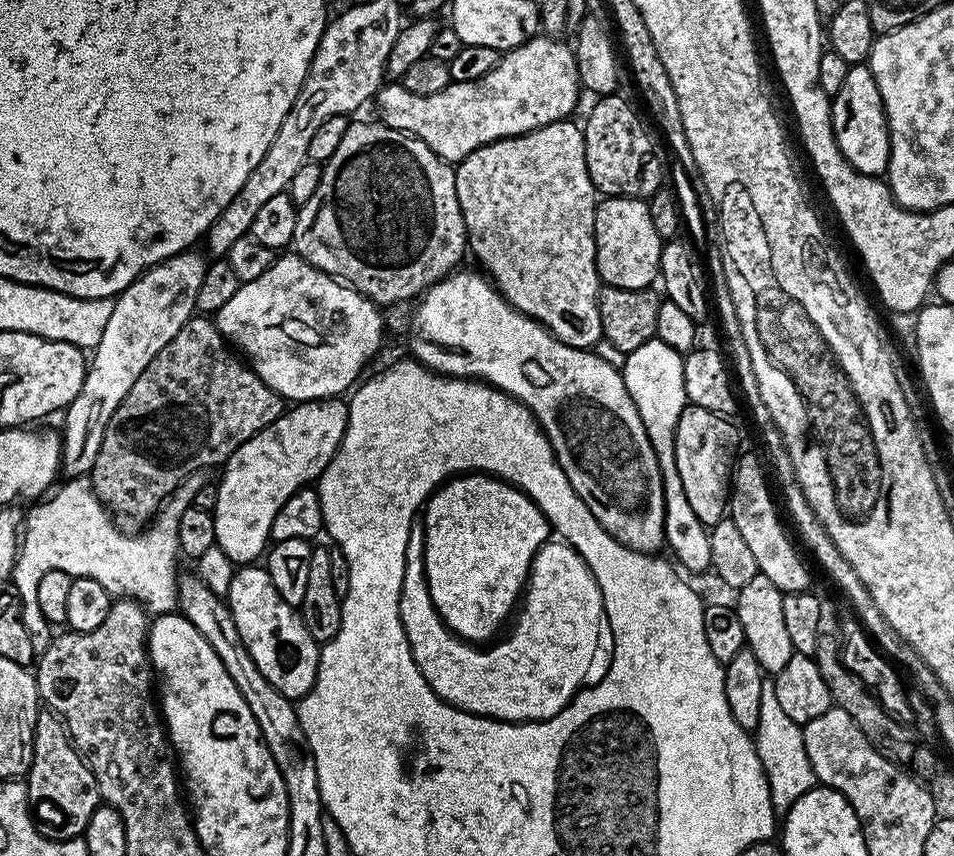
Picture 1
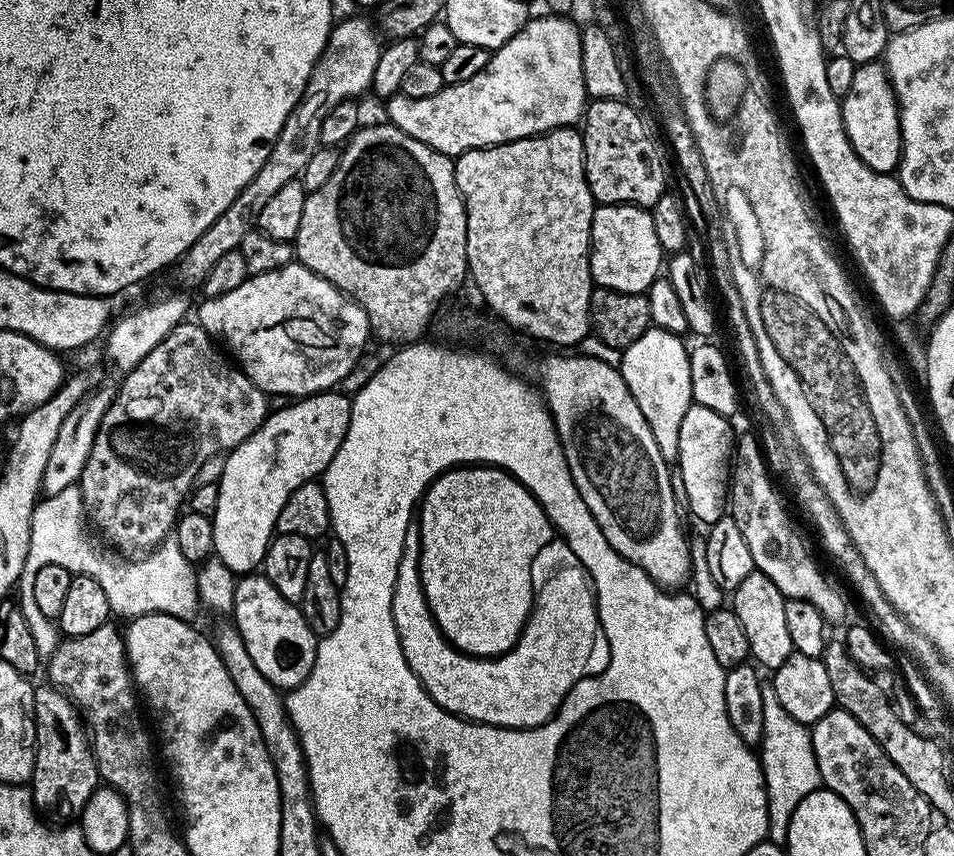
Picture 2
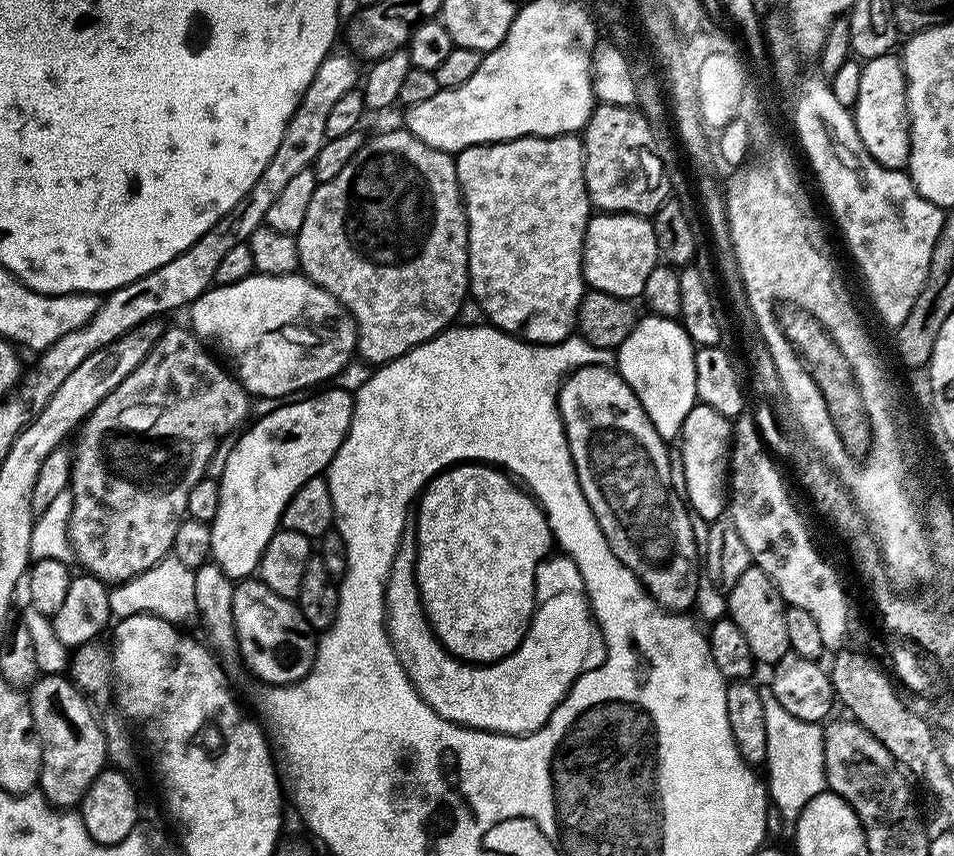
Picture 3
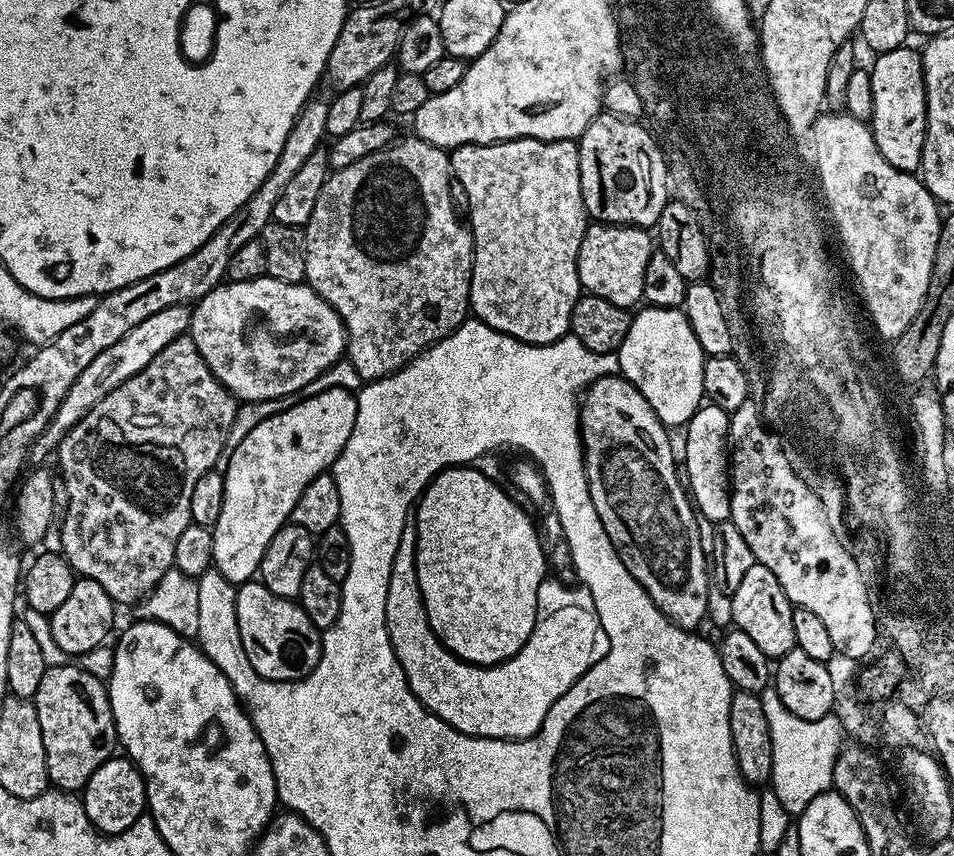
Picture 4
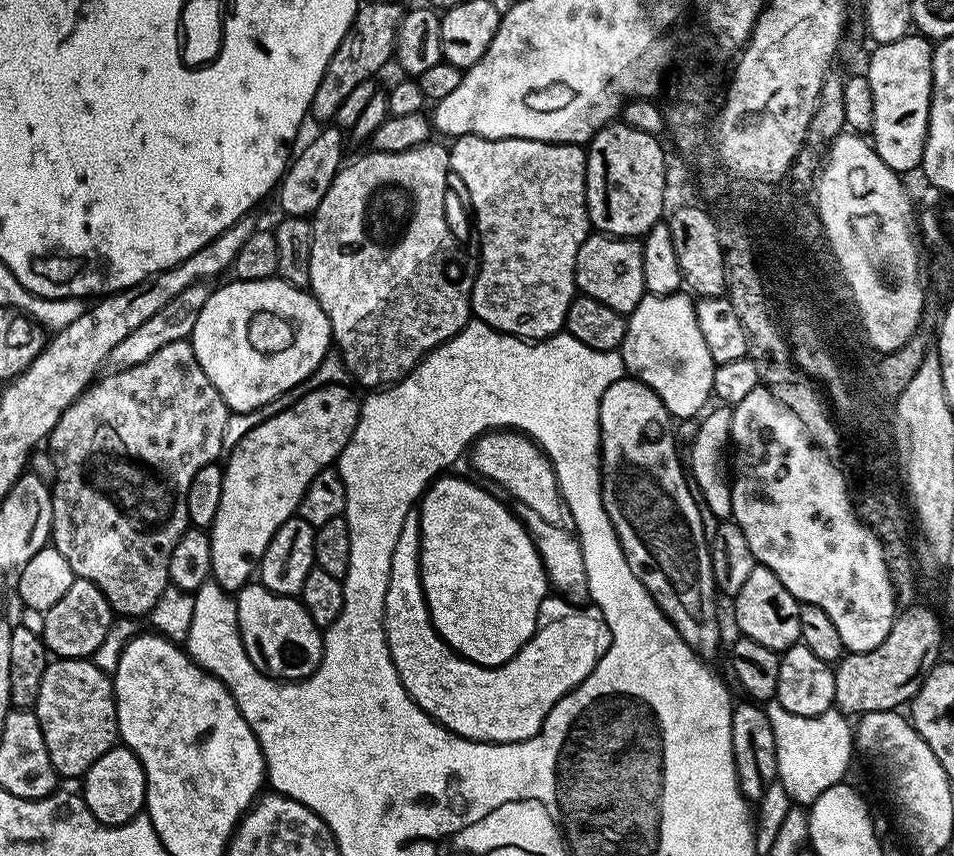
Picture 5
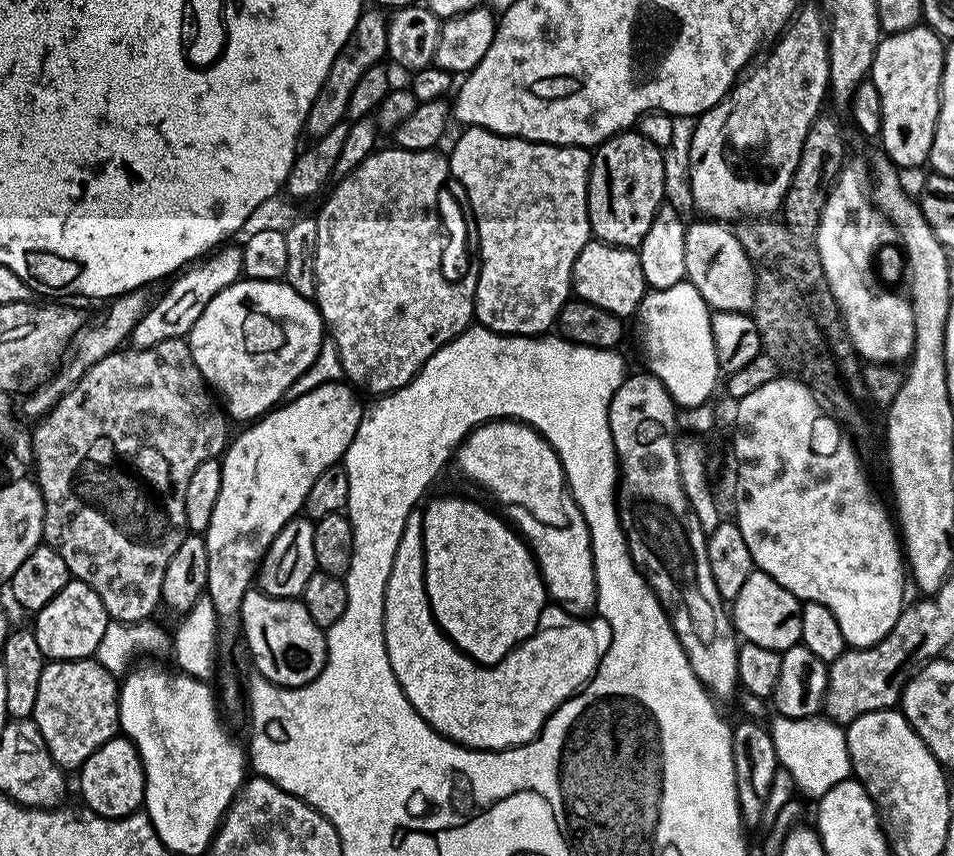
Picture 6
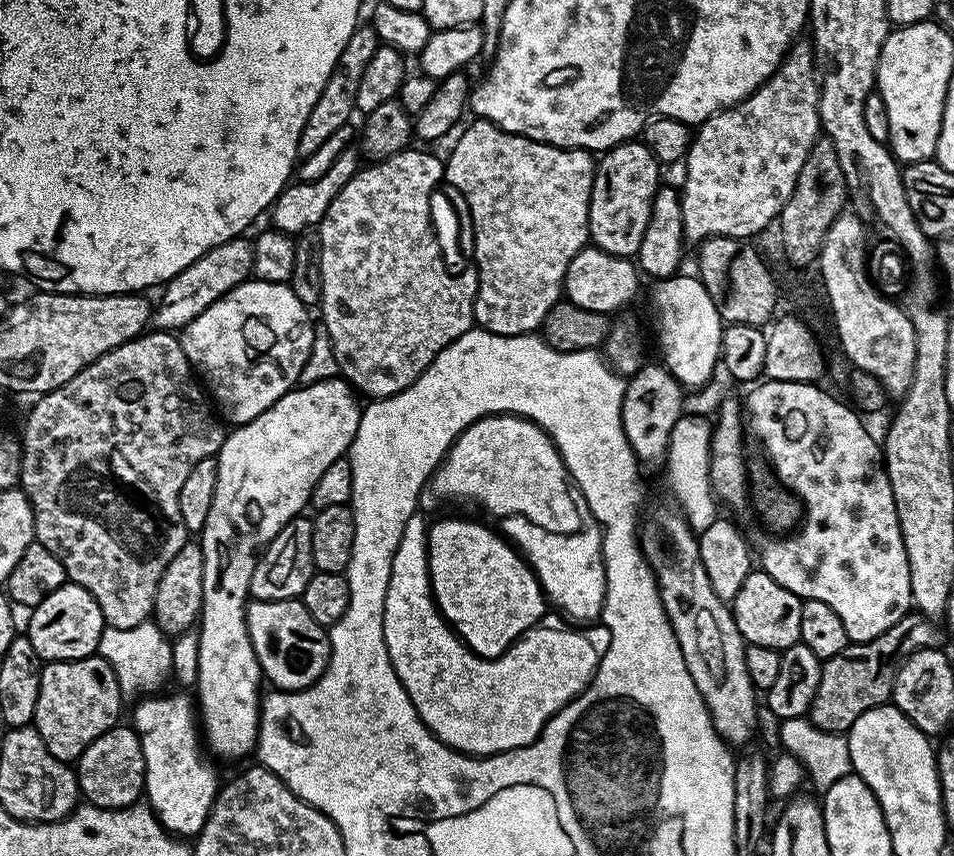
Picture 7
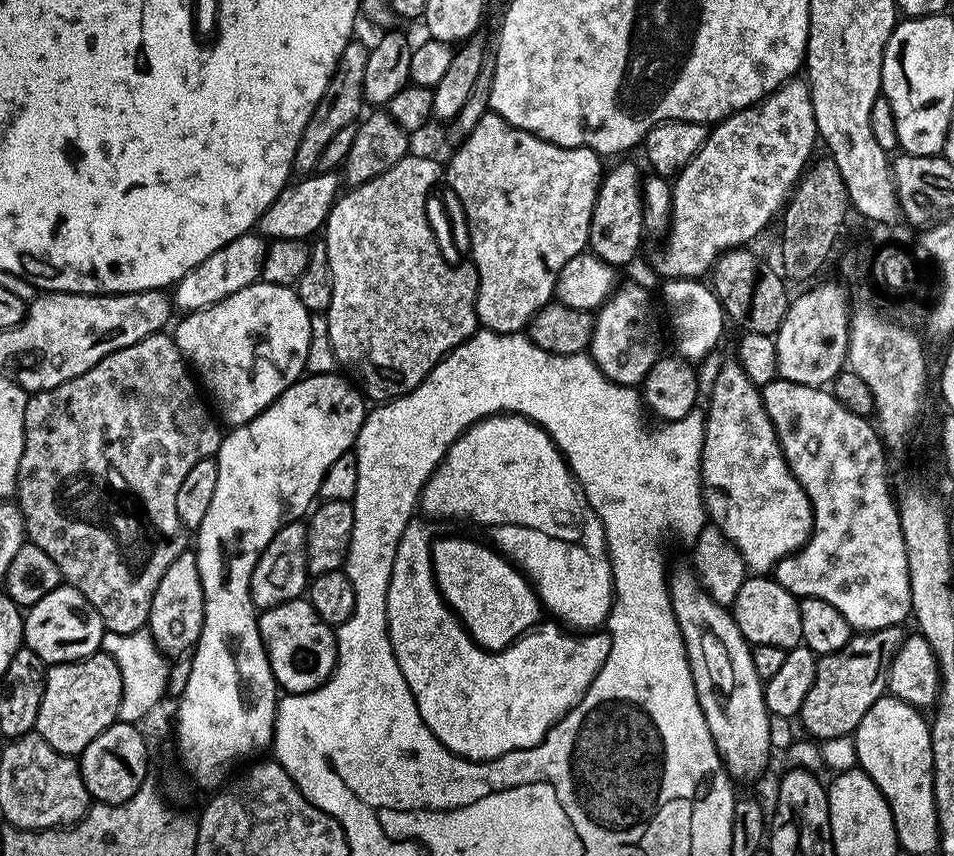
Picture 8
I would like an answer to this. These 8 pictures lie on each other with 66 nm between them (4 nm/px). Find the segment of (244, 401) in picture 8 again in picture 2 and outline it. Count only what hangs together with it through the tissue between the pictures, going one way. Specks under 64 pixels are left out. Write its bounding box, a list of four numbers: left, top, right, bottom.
[199,262,370,398]

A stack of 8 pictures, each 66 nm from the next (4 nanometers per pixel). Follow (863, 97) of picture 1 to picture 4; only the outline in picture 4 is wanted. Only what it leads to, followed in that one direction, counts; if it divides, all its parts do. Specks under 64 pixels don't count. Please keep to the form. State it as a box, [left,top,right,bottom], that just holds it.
[870,46,928,173]

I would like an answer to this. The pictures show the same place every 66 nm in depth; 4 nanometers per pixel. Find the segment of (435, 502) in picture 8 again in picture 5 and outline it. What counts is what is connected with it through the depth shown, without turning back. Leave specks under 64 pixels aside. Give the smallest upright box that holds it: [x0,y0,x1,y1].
[470,430,572,528]

